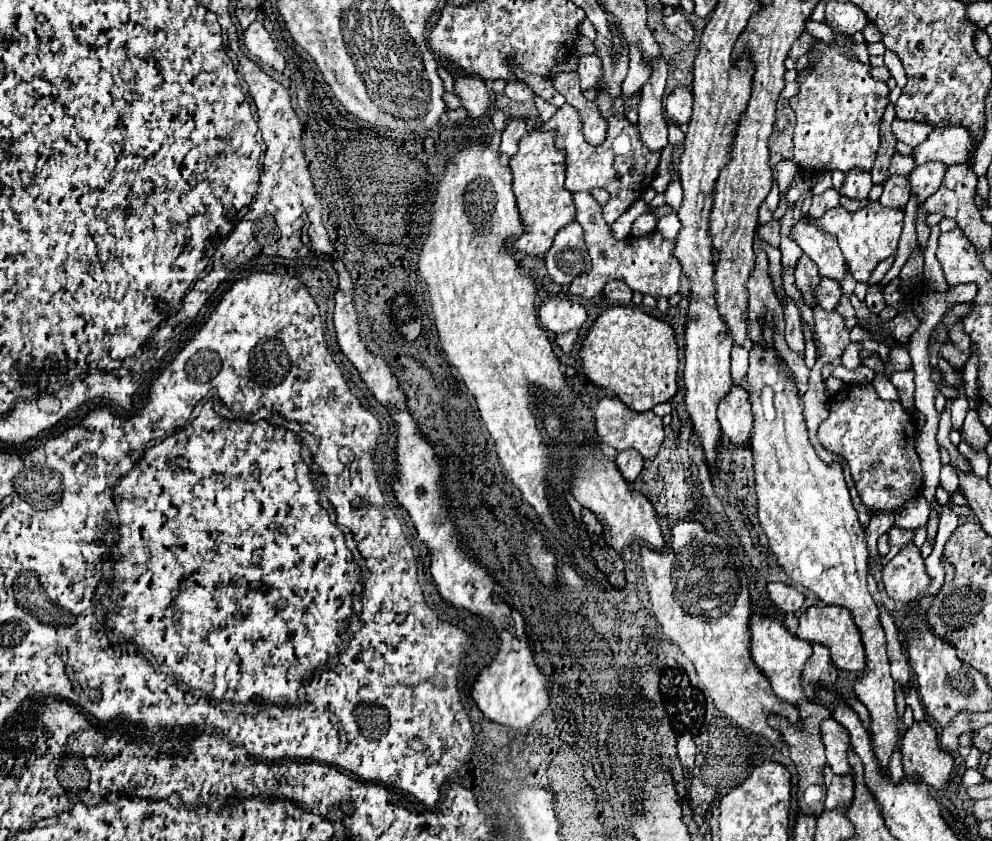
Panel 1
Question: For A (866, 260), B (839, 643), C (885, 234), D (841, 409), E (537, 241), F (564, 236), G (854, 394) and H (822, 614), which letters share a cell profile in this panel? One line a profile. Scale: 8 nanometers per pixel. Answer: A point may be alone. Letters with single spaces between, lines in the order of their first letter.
A C
B H
D G
E
F

